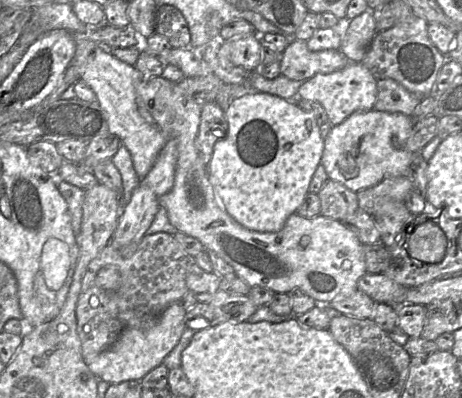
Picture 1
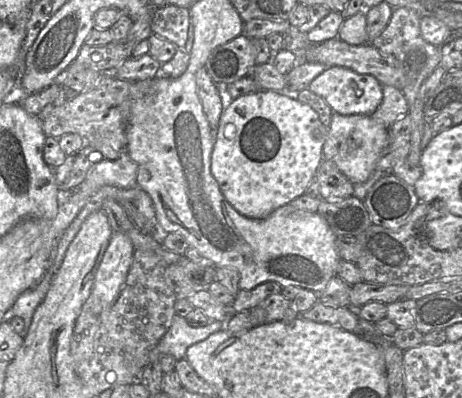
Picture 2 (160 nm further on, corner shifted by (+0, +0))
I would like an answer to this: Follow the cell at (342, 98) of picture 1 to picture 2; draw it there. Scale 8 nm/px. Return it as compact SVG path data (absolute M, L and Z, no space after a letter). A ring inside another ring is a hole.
M331 66L314 78L307 87L322 97L334 113L371 115L383 98L382 84L370 74L360 74L343 66Z

